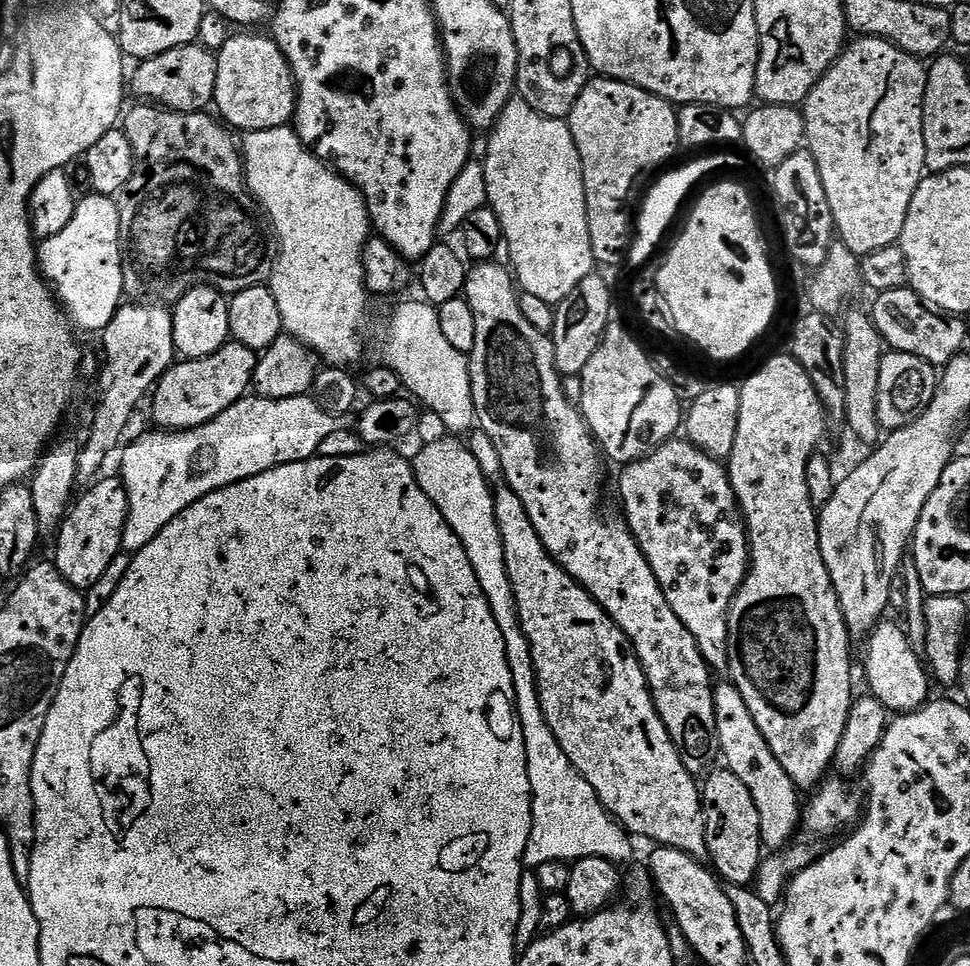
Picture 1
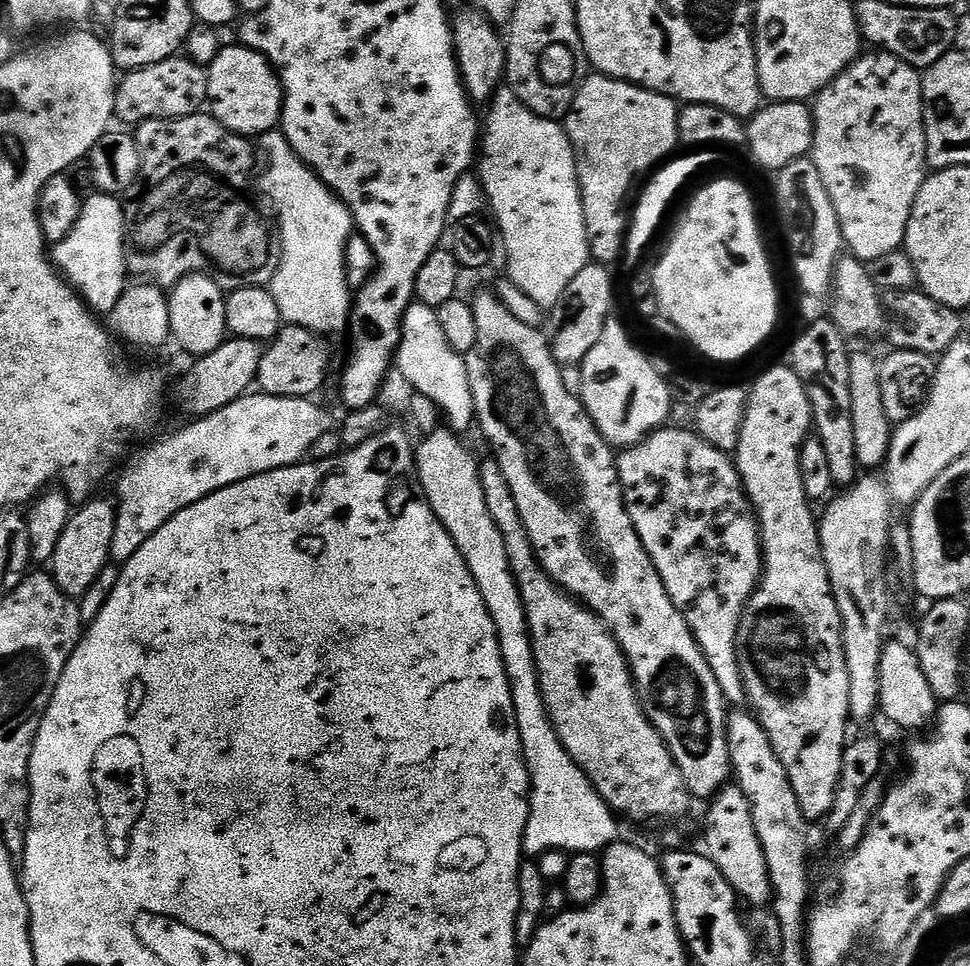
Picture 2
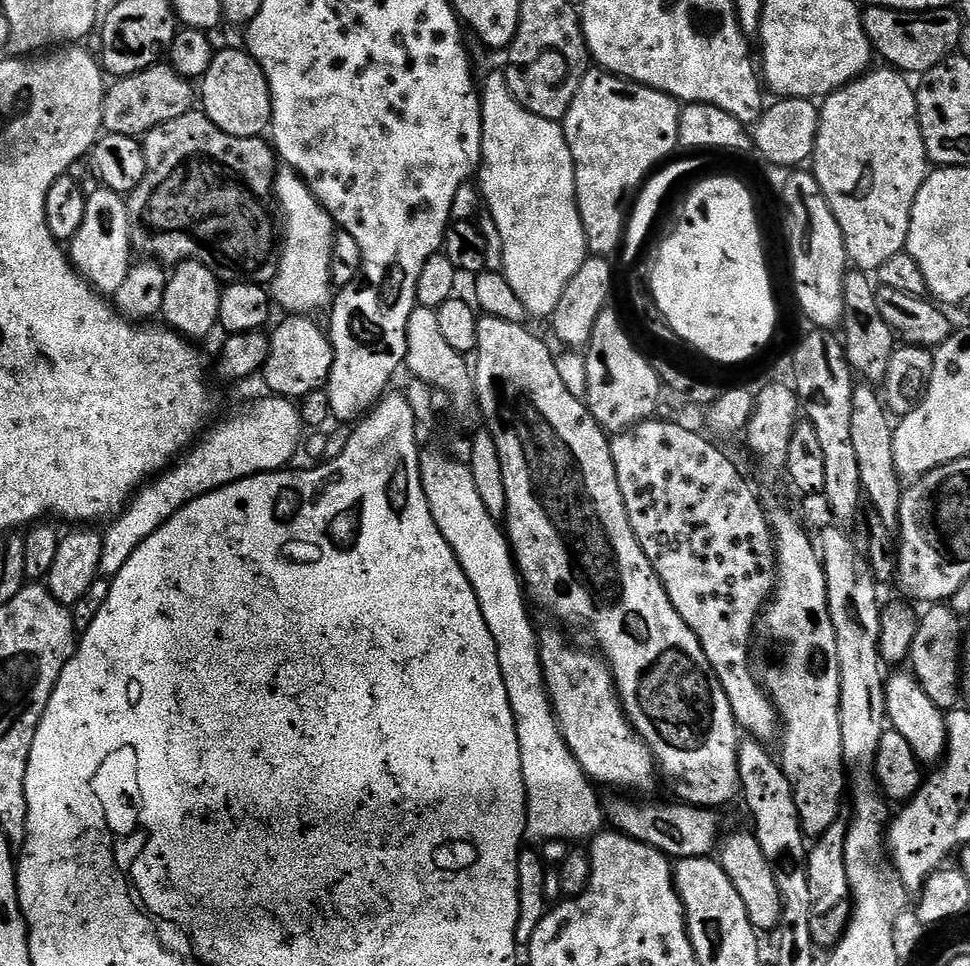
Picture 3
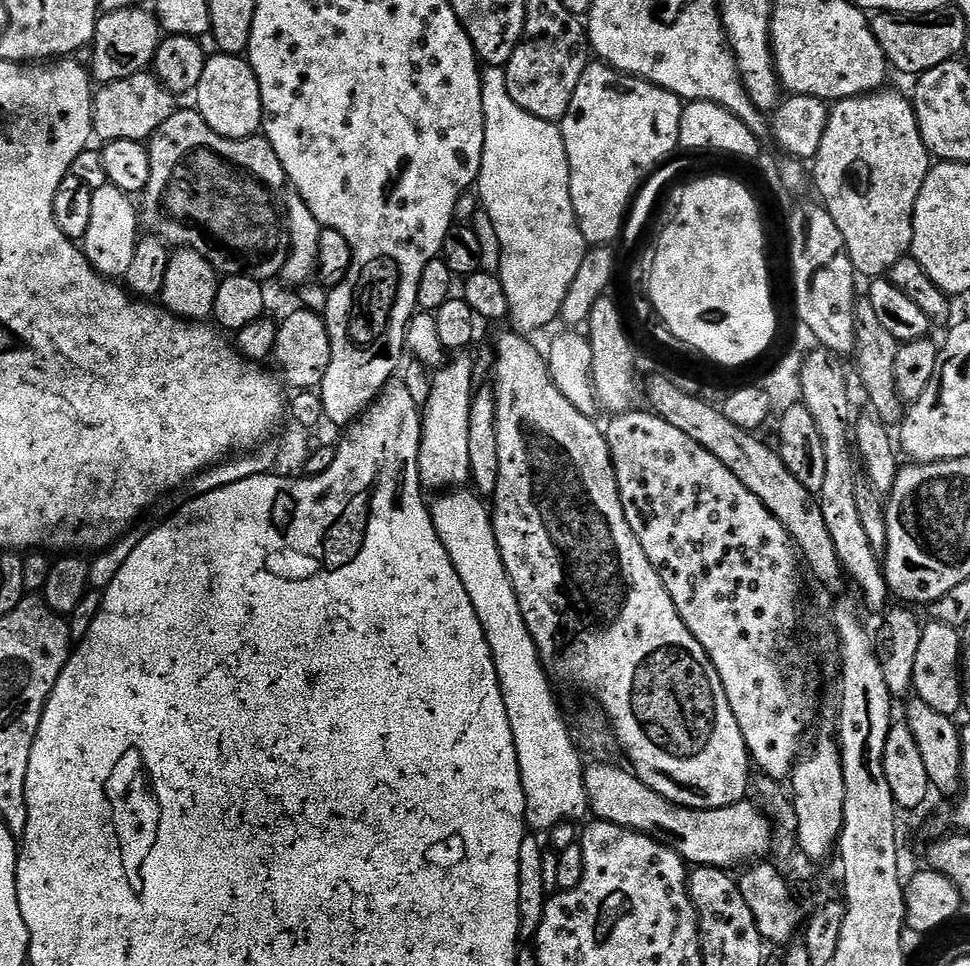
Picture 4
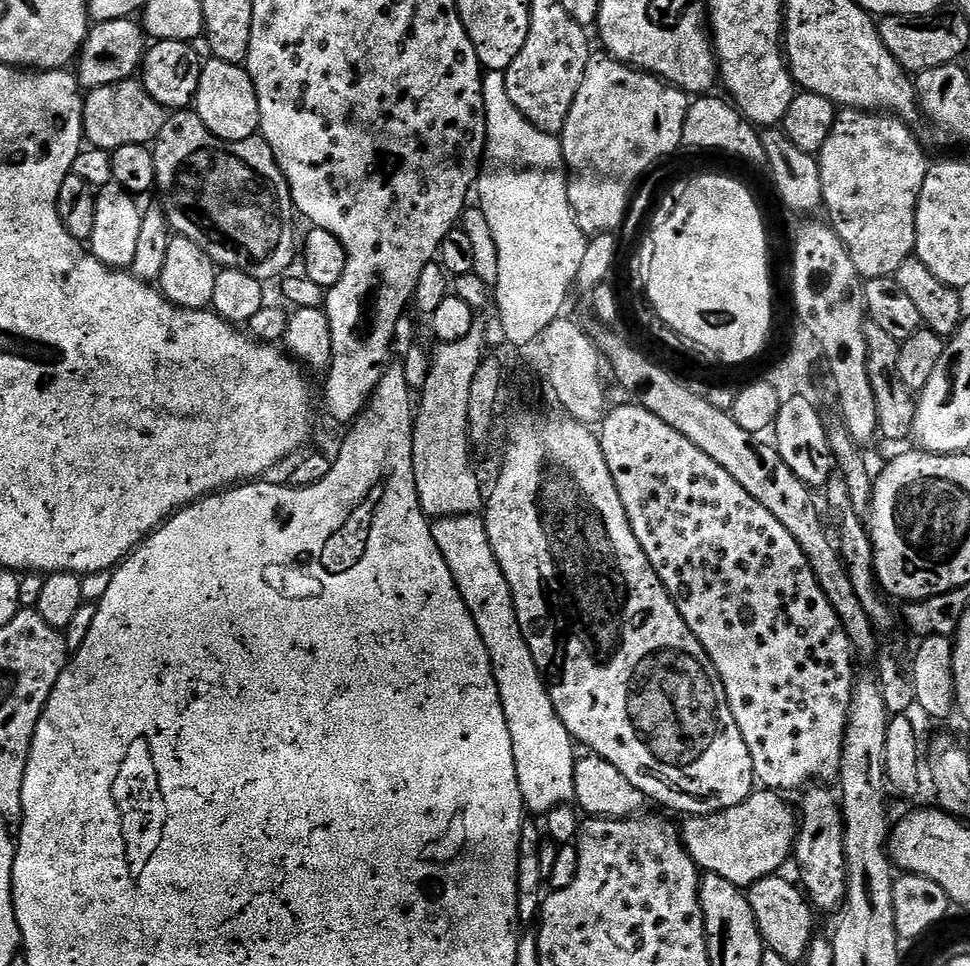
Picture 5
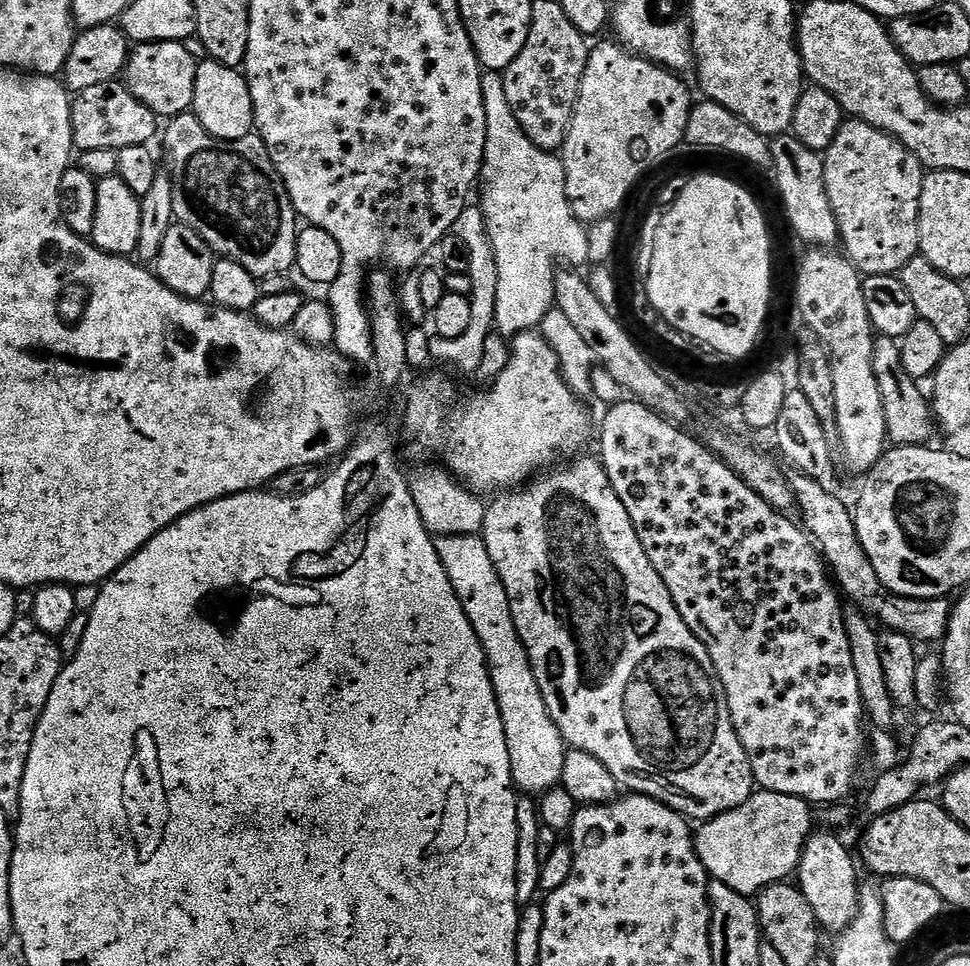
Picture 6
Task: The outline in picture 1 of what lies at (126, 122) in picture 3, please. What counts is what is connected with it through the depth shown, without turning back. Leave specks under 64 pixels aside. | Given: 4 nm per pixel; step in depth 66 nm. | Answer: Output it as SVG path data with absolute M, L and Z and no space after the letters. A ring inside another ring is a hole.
M199 42L178 46L174 50L166 50L166 54L158 54L149 60L141 60L135 65L136 73L130 76L130 92L137 96L137 101L151 102L161 108L168 108L171 112L203 112L213 103L212 95L218 80L218 62L216 53L209 52Z

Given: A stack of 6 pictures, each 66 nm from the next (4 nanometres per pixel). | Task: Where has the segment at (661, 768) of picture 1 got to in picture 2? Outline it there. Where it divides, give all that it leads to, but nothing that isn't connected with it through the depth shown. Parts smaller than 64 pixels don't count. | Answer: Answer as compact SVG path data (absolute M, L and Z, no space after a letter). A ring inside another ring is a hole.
M487 459L479 461L480 481L486 494L486 506L490 510L490 518L494 518L494 526L498 526L502 534L502 542L506 542L510 570L516 576L516 585L520 588L520 597L524 603L528 633L534 650L534 662L540 679L540 693L562 746L568 751L572 761L587 774L588 780L608 803L609 808L623 819L624 816L628 820L682 819L687 814L688 807L694 803L693 797L670 750L664 744L664 739L654 730L640 706L636 686L632 683L632 671L628 669L628 660L624 652L608 631L608 627L590 609L563 592L540 569L530 538L522 526L518 506L514 503L510 482L506 482L506 474L502 474L502 466L498 466L496 459Z

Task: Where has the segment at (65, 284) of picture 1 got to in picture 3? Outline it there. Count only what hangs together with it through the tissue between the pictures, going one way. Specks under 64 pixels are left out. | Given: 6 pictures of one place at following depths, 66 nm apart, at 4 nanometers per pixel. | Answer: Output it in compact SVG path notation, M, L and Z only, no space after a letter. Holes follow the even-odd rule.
M100 186L97 189L97 192L87 193L86 218L82 218L82 226L70 242L70 259L73 268L97 292L115 294L134 263L128 221L128 201L121 193L109 188Z

